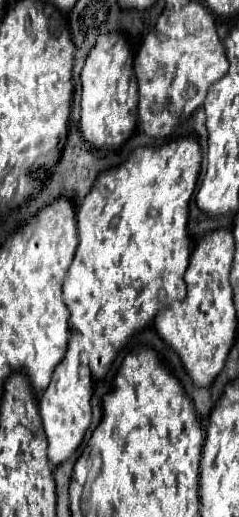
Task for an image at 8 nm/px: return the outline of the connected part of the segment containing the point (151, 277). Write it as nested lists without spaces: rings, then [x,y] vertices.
[[[195,136],[179,138],[159,148],[137,148],[117,170],[103,172],[81,208],[77,208],[79,246],[63,282],[63,300],[69,310],[71,328],[85,340],[91,340],[89,364],[95,380],[105,378],[117,352],[135,332],[151,324],[161,308],[187,294],[183,280],[191,256],[187,218],[199,170],[201,150]]]

